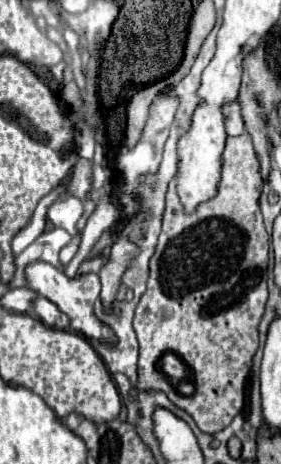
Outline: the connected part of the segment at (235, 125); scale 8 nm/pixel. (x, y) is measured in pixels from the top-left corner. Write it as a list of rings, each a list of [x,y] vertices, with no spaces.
[[[231,103],[231,105],[225,105],[223,107],[223,113],[225,113],[225,127],[227,127],[227,133],[237,137],[245,131],[243,127],[243,119],[241,119],[241,107],[239,103]]]

